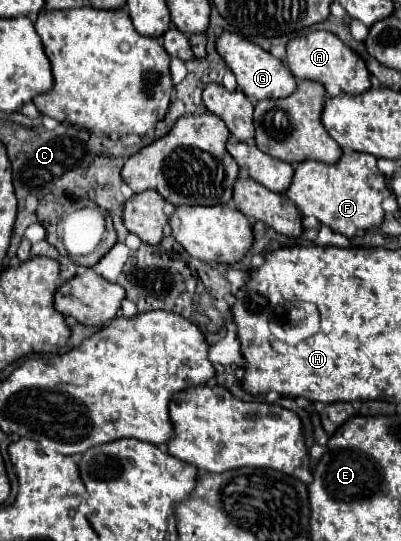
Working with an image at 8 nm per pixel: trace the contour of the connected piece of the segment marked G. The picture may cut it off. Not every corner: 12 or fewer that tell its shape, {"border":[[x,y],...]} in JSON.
{"border":[[224,31],[216,51],[250,101],[288,97],[284,61]]}

